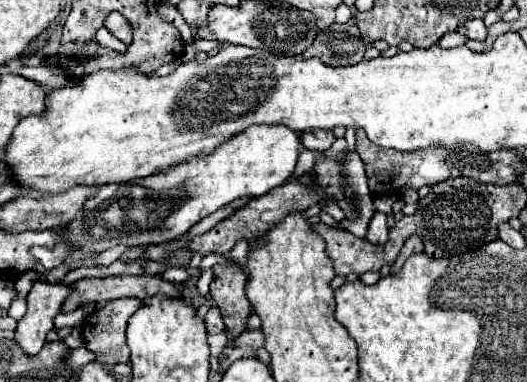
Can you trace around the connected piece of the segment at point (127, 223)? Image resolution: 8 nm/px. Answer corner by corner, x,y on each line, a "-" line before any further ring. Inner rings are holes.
250,126
202,158
190,158
186,164
120,186
100,186
98,192
86,200
80,214
66,224
64,236
60,238
64,244
58,244
52,252
46,248
32,248
32,254
46,270
52,270
60,266
66,256
64,246
68,242
88,252
104,252
118,244
142,246
176,240
192,224
226,204
244,196
258,198
282,186
294,174
300,148
300,134
288,130
288,126

